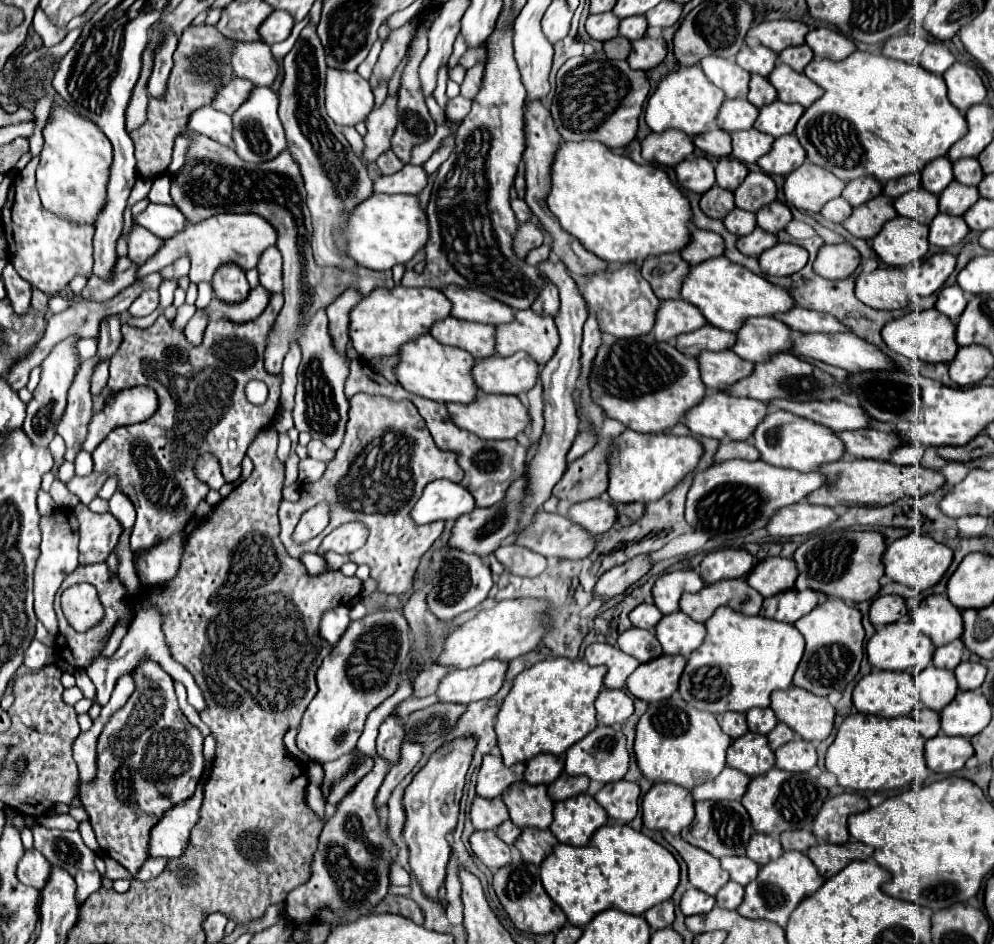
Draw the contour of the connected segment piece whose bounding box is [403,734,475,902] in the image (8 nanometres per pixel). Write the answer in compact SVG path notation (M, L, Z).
M467 734L463 738L455 738L443 744L439 750L431 754L427 764L415 774L413 782L405 788L403 808L405 808L405 826L403 838L409 848L409 866L423 890L433 902L439 900L439 888L445 882L447 862L451 846L447 842L447 834L455 830L459 818L459 800L465 786L465 774L471 766L475 752L475 736Z

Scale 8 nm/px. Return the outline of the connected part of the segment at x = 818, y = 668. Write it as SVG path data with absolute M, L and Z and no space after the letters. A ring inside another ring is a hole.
M827 598L823 604L817 604L807 616L799 618L795 622L795 628L803 634L807 646L803 660L795 672L793 684L817 696L827 696L833 690L843 692L845 686L859 674L863 660L865 630L861 624L861 612L843 600Z

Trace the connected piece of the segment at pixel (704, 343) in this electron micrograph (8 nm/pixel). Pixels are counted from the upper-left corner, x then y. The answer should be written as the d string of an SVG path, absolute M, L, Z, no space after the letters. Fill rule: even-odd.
M705 324L693 332L679 334L673 340L673 346L685 356L697 356L701 350L727 350L733 346L733 342L735 342L733 332L725 332L711 324Z

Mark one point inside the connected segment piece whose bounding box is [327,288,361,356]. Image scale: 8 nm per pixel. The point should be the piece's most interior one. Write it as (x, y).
(338, 312)

